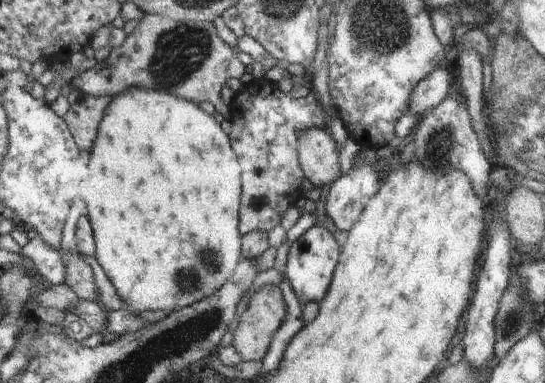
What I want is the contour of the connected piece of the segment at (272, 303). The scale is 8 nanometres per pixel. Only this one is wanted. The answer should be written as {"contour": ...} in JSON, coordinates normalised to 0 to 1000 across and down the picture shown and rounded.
{"contour":[[[484,744],[477,749],[477,760],[462,765],[457,804],[444,817],[433,851],[424,854],[424,872],[428,875],[426,903],[433,909],[433,916],[450,945],[479,945],[484,937],[503,869],[521,843],[525,807],[525,791],[510,744]]]}

